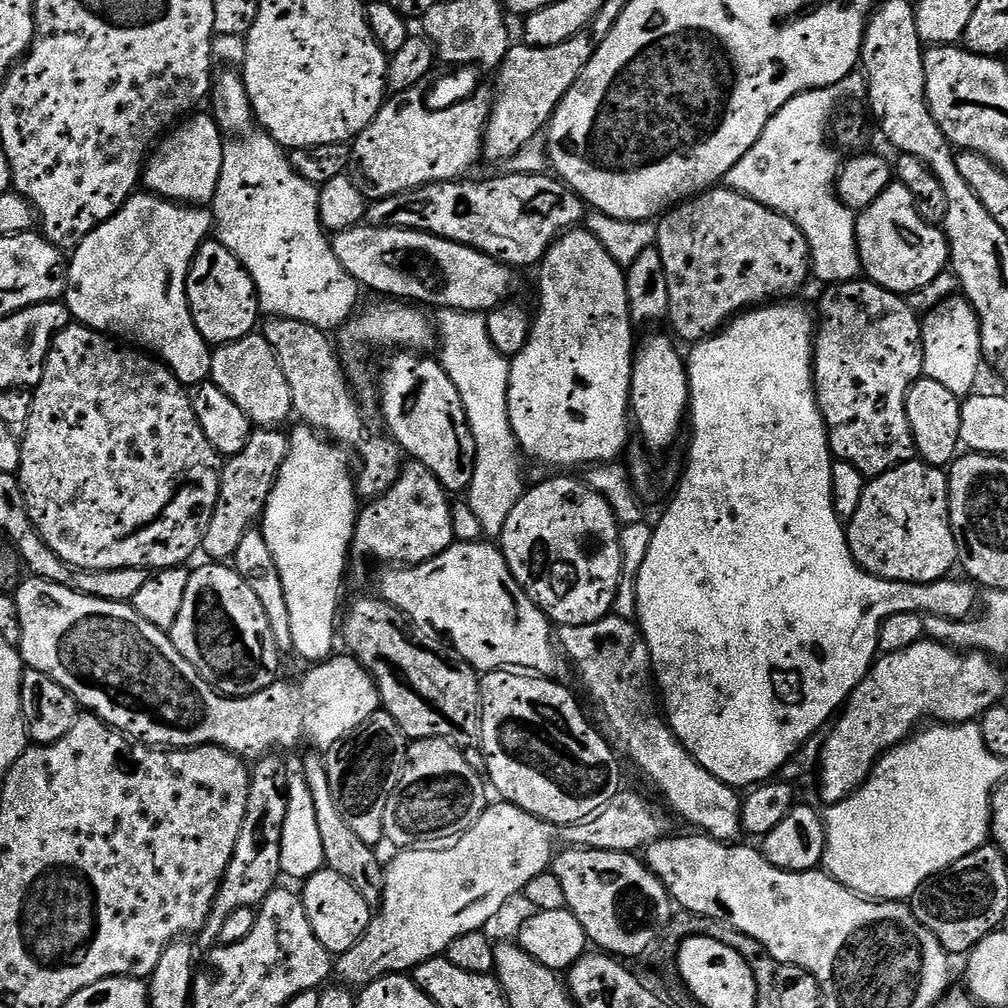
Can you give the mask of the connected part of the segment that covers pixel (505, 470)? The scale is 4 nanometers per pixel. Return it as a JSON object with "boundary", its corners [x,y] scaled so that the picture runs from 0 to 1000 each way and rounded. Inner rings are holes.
{"boundary":[[[442,306],[434,313],[437,314],[432,314],[431,321],[436,336],[437,333],[440,336],[438,360],[450,383],[456,387],[458,403],[464,409],[464,422],[472,439],[472,465],[462,489],[462,497],[466,506],[473,511],[479,527],[492,530],[502,518],[506,506],[510,506],[514,490],[522,484],[512,465],[512,432],[504,423],[506,357],[490,347],[490,339],[486,339],[486,327],[482,327],[479,313]]]}

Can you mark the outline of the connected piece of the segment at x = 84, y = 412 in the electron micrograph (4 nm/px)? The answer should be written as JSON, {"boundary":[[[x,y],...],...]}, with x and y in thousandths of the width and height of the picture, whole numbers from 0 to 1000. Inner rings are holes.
{"boundary":[[[68,320],[67,324],[56,330],[52,336],[52,345],[44,356],[44,374],[32,389],[30,419],[21,436],[20,445],[22,458],[18,475],[24,491],[24,501],[50,546],[54,546],[54,550],[58,550],[58,554],[62,554],[66,560],[83,563],[87,567],[118,563],[173,563],[187,558],[183,556],[188,555],[201,541],[202,527],[216,498],[220,453],[212,446],[212,442],[208,442],[204,431],[200,431],[200,423],[196,423],[188,386],[179,380],[179,376],[167,366],[166,361],[148,350],[124,343],[118,336],[95,329],[83,321]]]}

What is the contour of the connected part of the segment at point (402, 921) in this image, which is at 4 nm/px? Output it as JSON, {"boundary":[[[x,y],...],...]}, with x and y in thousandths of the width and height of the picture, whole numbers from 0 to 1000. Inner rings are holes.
{"boundary":[[[488,796],[481,801],[479,808],[474,812],[474,815],[470,815],[470,819],[462,826],[459,826],[451,834],[449,841],[440,841],[444,839],[409,839],[404,843],[394,844],[393,850],[389,854],[384,854],[381,862],[381,889],[377,892],[375,900],[372,902],[367,919],[363,919],[363,927],[359,927],[359,931],[347,942],[336,945],[331,952],[331,968],[338,977],[344,978],[350,982],[360,982],[365,976],[369,976],[372,972],[377,972],[380,968],[391,968],[394,966],[408,965],[419,954],[423,954],[432,948],[441,947],[446,938],[446,935],[450,935],[450,931],[458,931],[458,927],[466,927],[467,925],[475,925],[483,922],[484,916],[499,903],[504,897],[507,889],[515,890],[519,886],[522,875],[526,875],[526,871],[534,871],[534,867],[545,864],[550,852],[550,840],[548,836],[552,833],[553,822],[549,818],[543,817],[541,813],[535,813],[533,810],[528,810],[522,804],[518,804],[514,800],[503,796]]]}

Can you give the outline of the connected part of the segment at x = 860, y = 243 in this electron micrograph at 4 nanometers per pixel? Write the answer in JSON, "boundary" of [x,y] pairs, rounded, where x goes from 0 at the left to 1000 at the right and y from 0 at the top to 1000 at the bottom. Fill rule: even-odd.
{"boundary":[[[886,181],[874,194],[849,215],[849,247],[853,253],[853,265],[856,273],[884,290],[900,292],[915,288],[922,280],[927,280],[942,262],[940,236],[936,225],[920,222],[907,204],[907,192],[891,181]]]}

